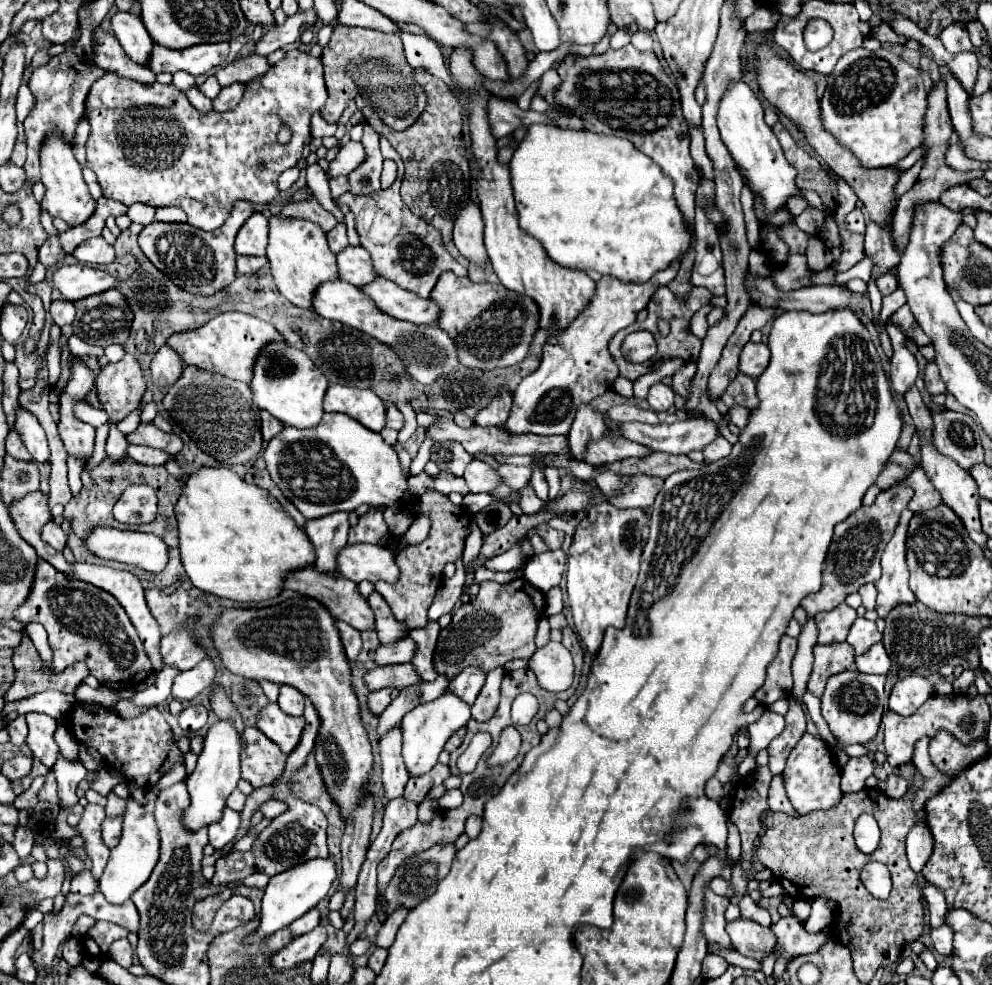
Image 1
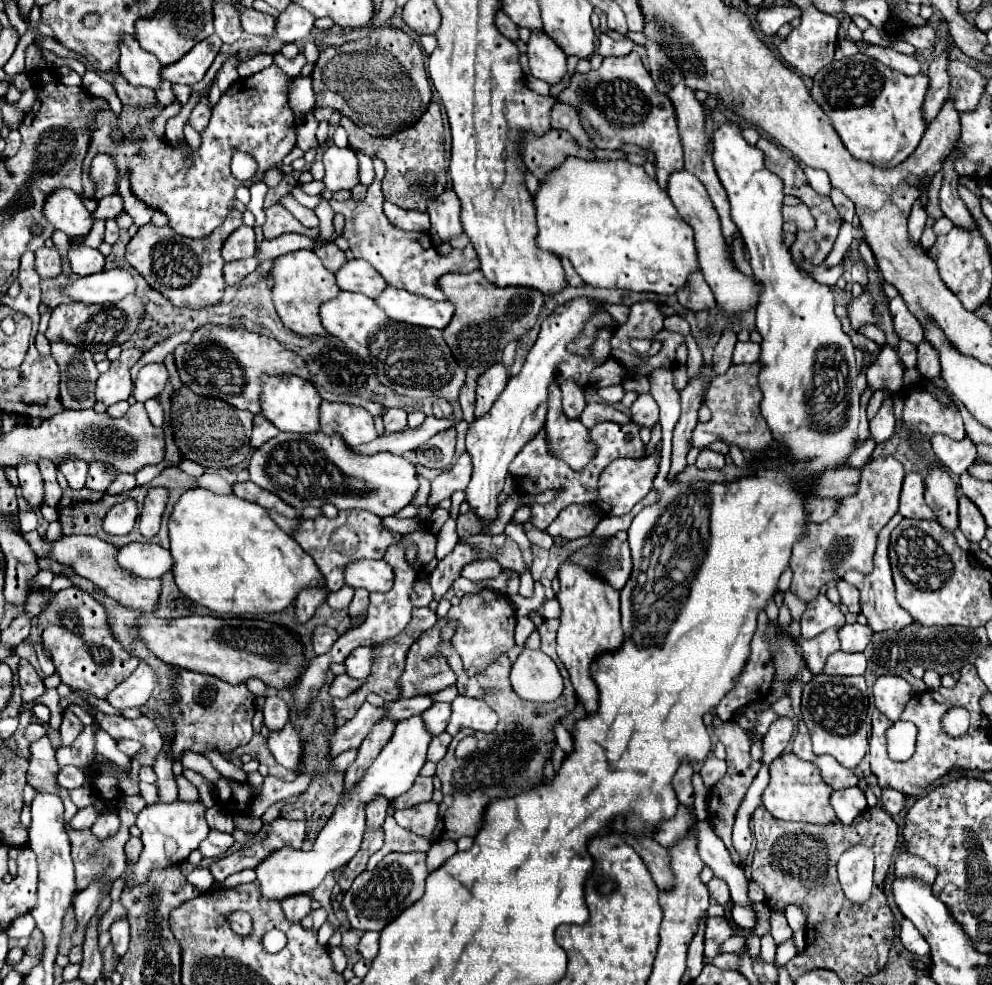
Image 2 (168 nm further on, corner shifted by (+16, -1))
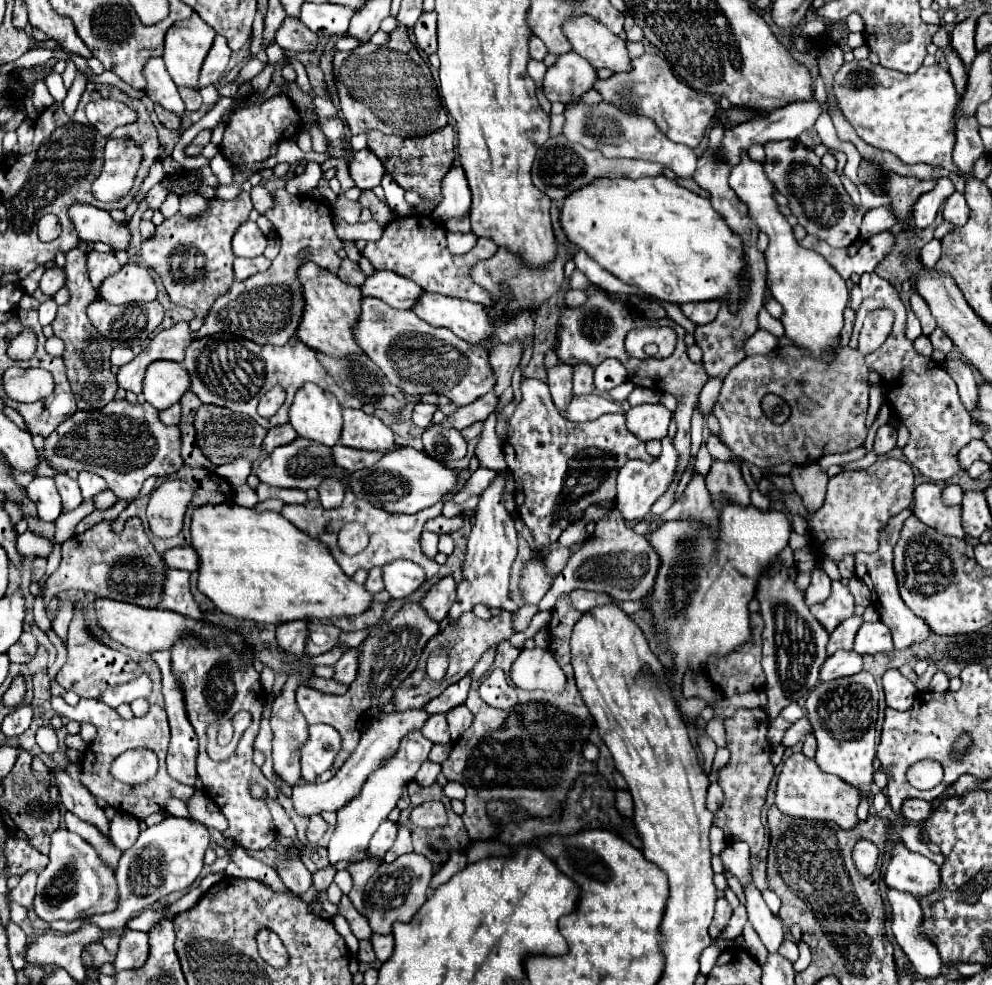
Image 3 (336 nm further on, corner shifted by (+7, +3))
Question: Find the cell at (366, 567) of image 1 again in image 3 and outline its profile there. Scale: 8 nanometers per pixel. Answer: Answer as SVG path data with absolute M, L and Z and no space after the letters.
M397 559L381 567L381 571L383 571L385 589L393 599L409 597L425 581L425 573L413 561Z

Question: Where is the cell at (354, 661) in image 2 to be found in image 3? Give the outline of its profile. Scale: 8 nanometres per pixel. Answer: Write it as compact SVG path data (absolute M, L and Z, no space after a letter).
M359 649L345 651L335 665L335 679L347 685L353 683L353 679L357 677L357 661L359 661Z

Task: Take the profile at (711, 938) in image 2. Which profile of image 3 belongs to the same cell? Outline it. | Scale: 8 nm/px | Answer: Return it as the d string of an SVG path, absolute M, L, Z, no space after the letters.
M719 897L717 903L715 903L715 917L713 917L713 923L711 923L711 927L709 927L709 935L711 935L713 941L721 935L723 927L729 923L731 915L733 915L733 911L731 911L731 907L727 905L725 897Z

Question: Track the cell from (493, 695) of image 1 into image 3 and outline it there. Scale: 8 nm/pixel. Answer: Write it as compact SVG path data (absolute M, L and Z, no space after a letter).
M457 705L447 713L447 721L449 721L449 729L451 729L451 739L457 741L473 723L475 715L469 711L467 705Z

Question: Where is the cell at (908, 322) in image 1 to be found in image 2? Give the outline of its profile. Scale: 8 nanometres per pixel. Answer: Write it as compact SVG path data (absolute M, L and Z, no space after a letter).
M898 295L890 301L890 313L894 319L894 327L896 327L896 335L900 339L906 339L914 345L918 345L924 339L924 331L918 323L918 319L908 311L904 299Z

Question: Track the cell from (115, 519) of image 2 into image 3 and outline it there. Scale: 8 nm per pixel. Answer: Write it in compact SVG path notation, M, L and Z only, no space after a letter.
M139 517L127 519L121 533L113 533L109 521L101 521L89 531L73 535L61 545L61 563L43 587L43 603L47 605L51 599L55 599L61 589L83 589L105 599L157 607L163 571L165 563L161 563L161 555L153 549L149 537L145 535Z

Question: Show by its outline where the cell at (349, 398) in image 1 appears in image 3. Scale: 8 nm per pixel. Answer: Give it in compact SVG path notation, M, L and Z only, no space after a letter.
M345 407L341 413L343 413L343 431L339 439L341 445L367 451L385 451L395 443L393 431L379 417L349 407Z

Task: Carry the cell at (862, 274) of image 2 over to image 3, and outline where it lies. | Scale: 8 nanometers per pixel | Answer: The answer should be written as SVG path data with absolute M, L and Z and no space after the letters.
M863 273L859 287L863 289L863 303L857 311L855 329L853 329L849 347L857 349L859 331L861 331L861 325L863 325L863 319L867 317L867 313L881 309L881 307L887 307L889 311L893 311L895 323L893 323L889 337L877 351L873 351L865 357L865 363L867 367L881 373L883 385L887 387L885 389L887 403L891 403L891 409L897 413L897 417L911 431L911 437L907 441L907 445L903 447L903 455L907 457L907 461L915 469L919 469L921 475L925 475L933 481L947 481L949 477L953 477L959 471L957 451L961 447L965 447L965 443L971 441L971 435L969 435L971 415L963 407L959 393L957 393L957 385L951 379L951 375L941 367L933 367L931 359L917 355L917 351L913 349L913 343L905 339L907 313L899 299L899 293L893 289L893 285L885 279L881 279L877 273Z

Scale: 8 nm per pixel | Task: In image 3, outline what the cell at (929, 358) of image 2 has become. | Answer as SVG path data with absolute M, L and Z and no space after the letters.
M937 327L931 335L929 335L929 339L931 339L931 343L933 343L933 349L937 349L937 351L943 351L945 355L953 349L953 343L951 343L951 339Z

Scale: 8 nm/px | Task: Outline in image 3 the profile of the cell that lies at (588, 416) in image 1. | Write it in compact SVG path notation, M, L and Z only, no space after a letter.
M579 363L573 367L573 395L589 395L595 391L593 385L593 369L589 369L585 363Z

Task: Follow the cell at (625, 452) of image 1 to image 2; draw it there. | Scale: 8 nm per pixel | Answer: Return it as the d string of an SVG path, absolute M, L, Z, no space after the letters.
M550 383L546 431L552 455L568 463L574 471L584 469L588 461L594 459L594 445L588 437L588 429L578 423L578 419L568 419L562 411L558 383Z

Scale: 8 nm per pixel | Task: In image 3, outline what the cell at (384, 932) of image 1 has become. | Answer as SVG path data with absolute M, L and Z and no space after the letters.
M373 933L373 935L371 935L371 943L373 943L375 955L377 955L379 961L387 961L387 959L391 957L391 953L393 953L393 937L391 937L391 935L383 937L383 935Z

